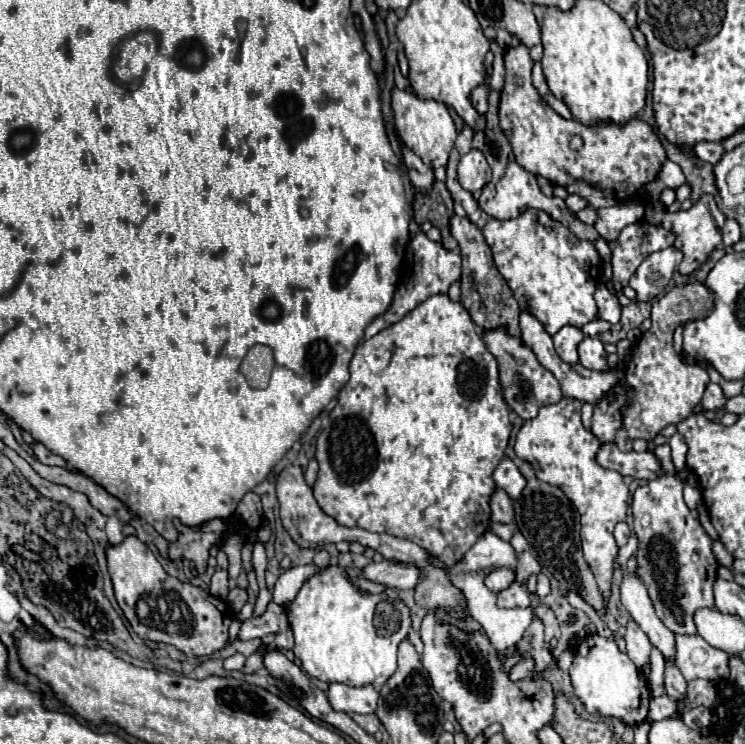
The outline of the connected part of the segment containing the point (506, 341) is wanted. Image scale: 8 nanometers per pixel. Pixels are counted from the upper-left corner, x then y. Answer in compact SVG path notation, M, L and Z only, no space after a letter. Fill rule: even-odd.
M492 330L492 332L484 332L484 340L488 350L500 362L500 382L502 382L504 398L520 418L530 420L538 414L542 406L556 404L558 400L562 400L562 388L556 376L536 360L534 352L528 346L524 346L520 338L508 336L506 330Z

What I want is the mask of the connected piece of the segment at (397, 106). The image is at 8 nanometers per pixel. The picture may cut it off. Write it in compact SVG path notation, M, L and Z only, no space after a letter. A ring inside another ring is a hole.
M396 86L392 88L392 110L394 110L394 124L402 138L402 142L414 150L426 166L446 166L448 154L454 148L454 140L458 136L454 120L446 108L446 104L438 100L422 100L416 94L402 92Z

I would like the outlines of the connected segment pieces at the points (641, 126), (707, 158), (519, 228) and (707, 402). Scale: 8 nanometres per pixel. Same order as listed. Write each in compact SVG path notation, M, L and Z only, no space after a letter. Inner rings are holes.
M510 46L504 52L504 62L506 78L500 96L500 128L508 136L516 160L524 170L536 176L544 176L552 184L560 186L568 186L574 180L586 180L590 184L602 186L608 192L614 192L622 200L638 196L644 184L656 178L662 162L666 160L666 152L646 122L632 118L624 128L614 124L596 124L590 128L574 118L564 120L540 98L530 80L534 62L528 54L528 46ZM574 134L582 136L584 140L584 148L580 152L568 146Z
M698 142L698 144L694 146L694 154L696 154L696 158L700 158L700 160L704 160L704 162L716 164L716 162L722 158L724 148L722 148L720 142L718 142L718 144L714 144L714 142Z
M526 210L512 220L492 218L482 234L492 250L498 272L508 282L518 304L528 308L550 336L566 324L582 328L586 322L598 318L594 292L602 258L592 242L580 240L562 222L552 220L542 210Z
M710 382L706 386L706 392L704 392L704 398L702 398L702 408L704 410L718 410L726 404L726 398L722 394L722 388L714 382Z

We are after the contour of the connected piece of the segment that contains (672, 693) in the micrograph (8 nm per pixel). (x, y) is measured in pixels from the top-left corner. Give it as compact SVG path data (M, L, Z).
M666 662L666 676L664 676L664 686L666 686L666 694L676 700L682 702L686 698L686 680L680 674L680 670L672 664Z

